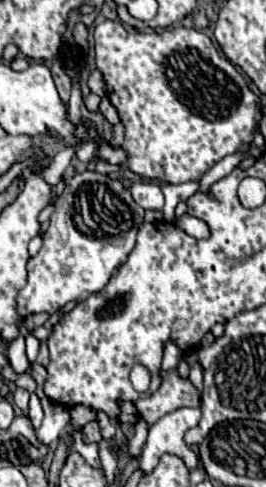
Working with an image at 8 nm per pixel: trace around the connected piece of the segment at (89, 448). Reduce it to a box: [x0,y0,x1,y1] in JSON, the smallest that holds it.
[74,432,102,468]

